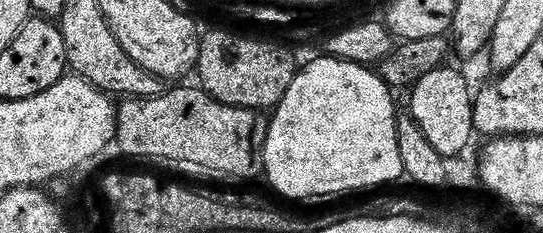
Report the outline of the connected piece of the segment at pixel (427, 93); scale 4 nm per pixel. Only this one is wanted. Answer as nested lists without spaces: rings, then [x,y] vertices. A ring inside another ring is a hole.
[[[442,66],[431,70],[427,78],[423,78],[413,88],[413,99],[409,115],[423,130],[423,135],[439,154],[446,158],[457,158],[457,155],[472,142],[475,137],[475,129],[470,112],[475,99],[474,93],[469,93],[469,84],[461,72],[456,72],[450,66]],[[425,108],[445,108],[445,112],[425,112]],[[430,123],[430,124],[429,124]],[[455,156],[455,157],[453,157]]]

